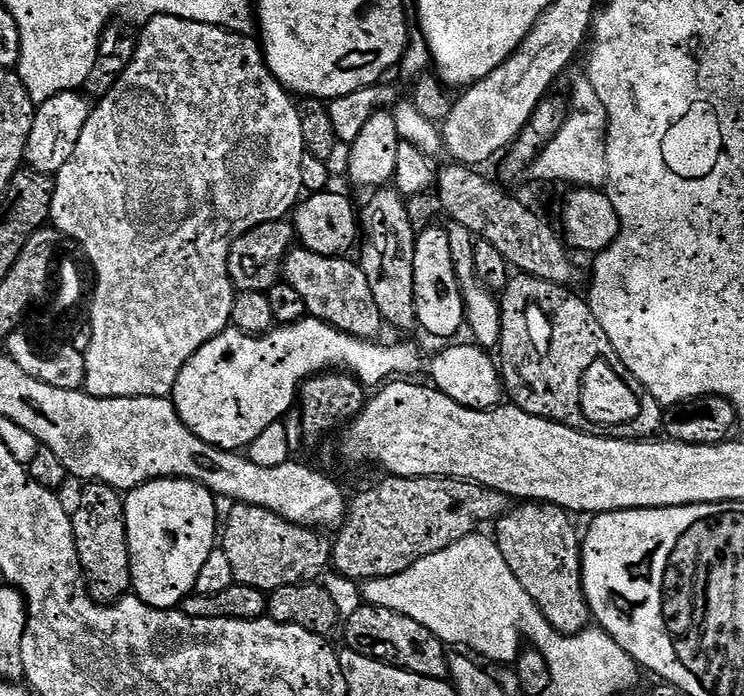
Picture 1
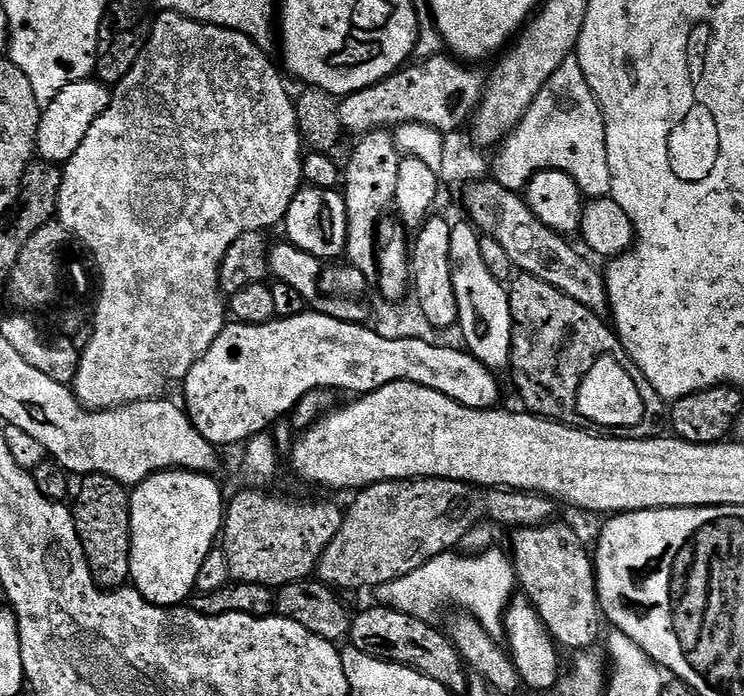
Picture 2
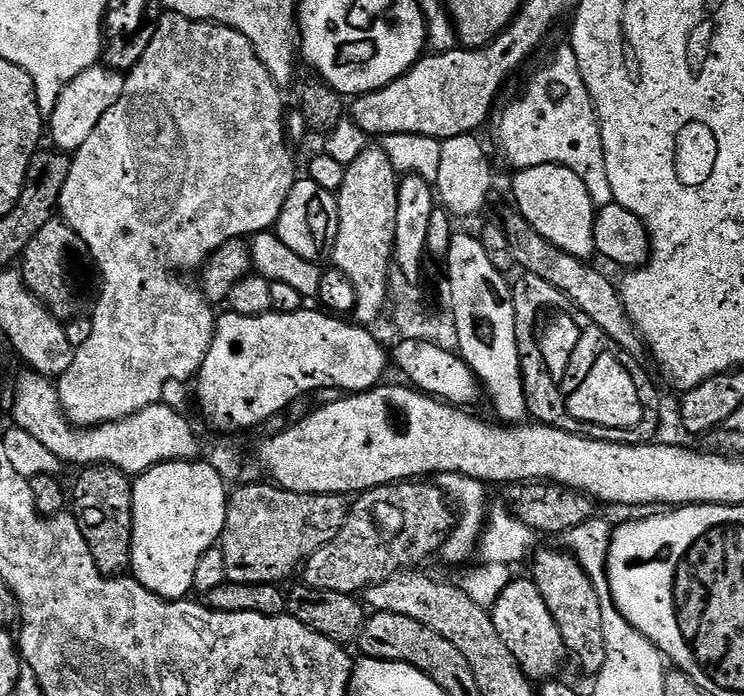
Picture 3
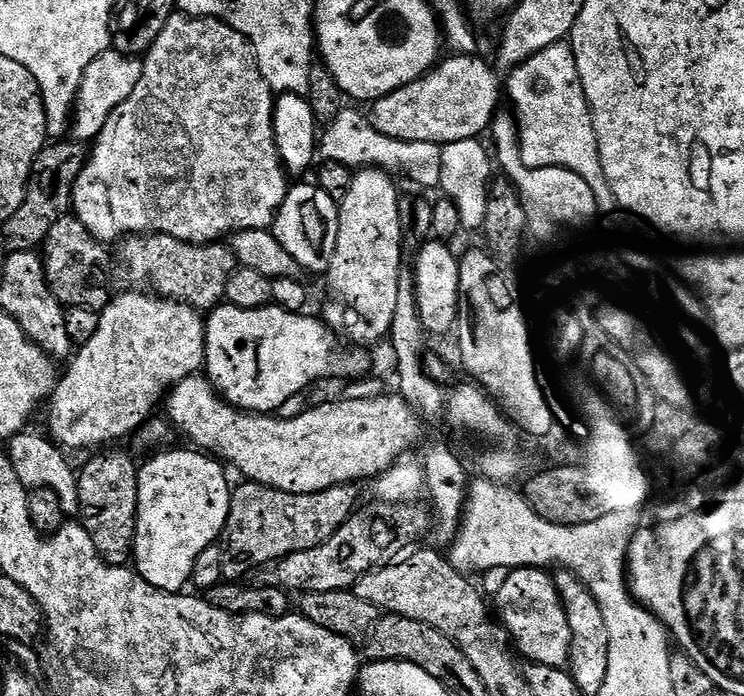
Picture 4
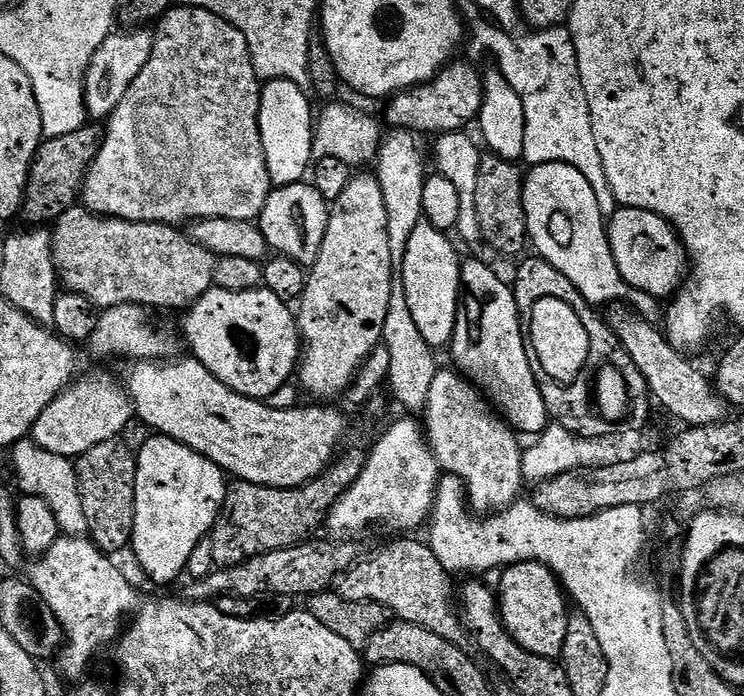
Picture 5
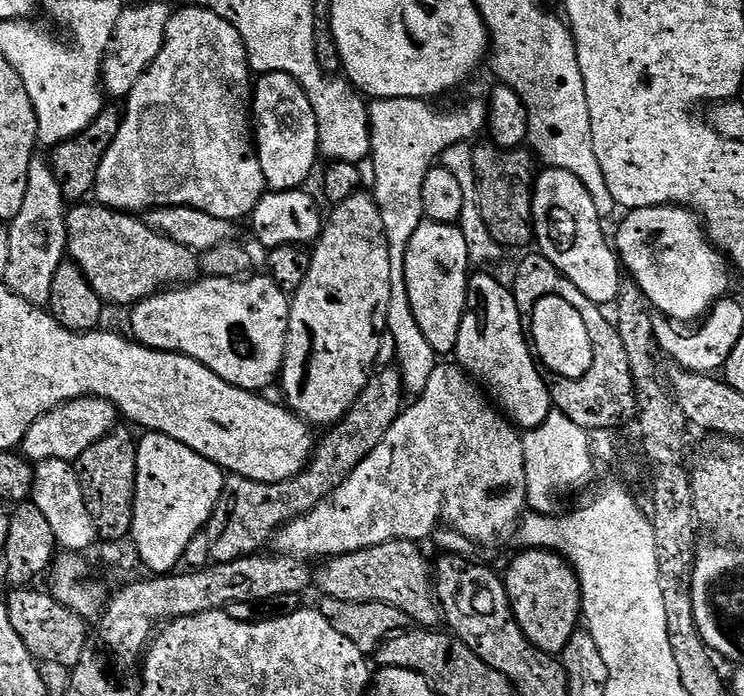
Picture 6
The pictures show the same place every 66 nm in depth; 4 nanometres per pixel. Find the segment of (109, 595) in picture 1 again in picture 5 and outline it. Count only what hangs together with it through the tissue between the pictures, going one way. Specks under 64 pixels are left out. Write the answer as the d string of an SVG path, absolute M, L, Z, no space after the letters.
M124 438L98 442L75 461L76 477L82 494L82 510L88 519L87 535L105 554L117 554L132 543L136 509L136 457Z

